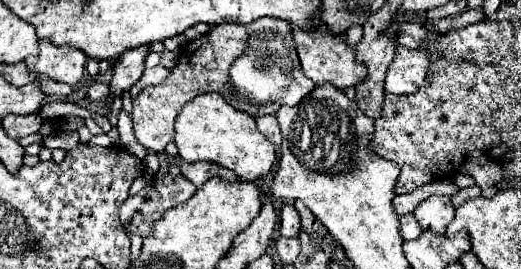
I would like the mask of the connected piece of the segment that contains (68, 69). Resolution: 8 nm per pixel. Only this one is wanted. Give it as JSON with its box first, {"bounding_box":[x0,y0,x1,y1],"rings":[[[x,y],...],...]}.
{"bounding_box":[27,40,87,84],"rings":[[[39,40],[39,56],[27,60],[27,66],[35,74],[47,74],[49,78],[65,84],[77,84],[83,78],[87,56],[81,50],[57,48],[47,40]]]}

